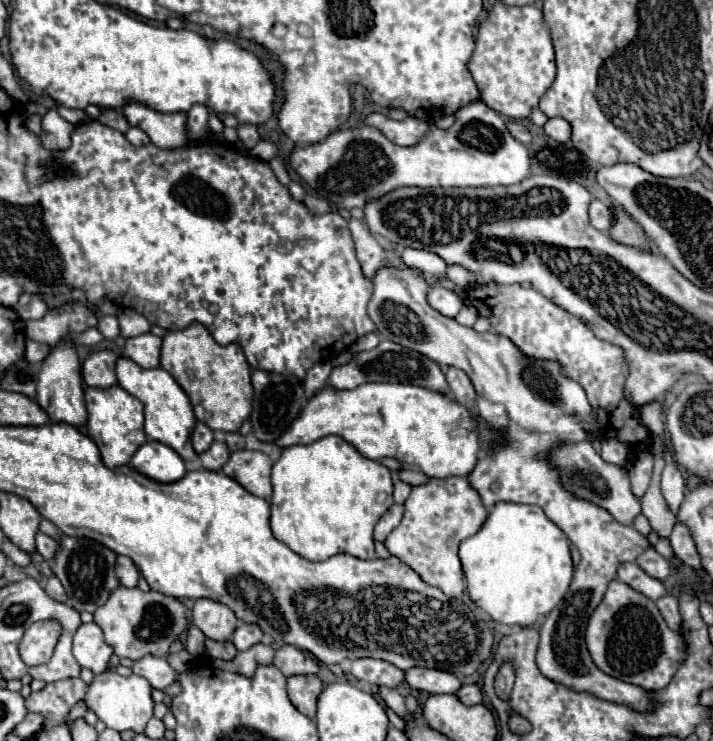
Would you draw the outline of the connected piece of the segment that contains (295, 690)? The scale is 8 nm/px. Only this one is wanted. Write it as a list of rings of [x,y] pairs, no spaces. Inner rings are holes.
[[[316,675],[288,677],[288,697],[292,705],[308,719],[316,717],[316,701],[322,691],[324,691],[324,685]]]

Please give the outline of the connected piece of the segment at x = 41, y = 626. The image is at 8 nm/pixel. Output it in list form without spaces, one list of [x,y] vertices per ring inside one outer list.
[[[56,621],[34,623],[20,641],[20,657],[26,665],[48,663],[60,635],[60,625]]]

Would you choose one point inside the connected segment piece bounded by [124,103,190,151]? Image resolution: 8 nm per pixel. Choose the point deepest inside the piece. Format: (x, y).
(166, 130)

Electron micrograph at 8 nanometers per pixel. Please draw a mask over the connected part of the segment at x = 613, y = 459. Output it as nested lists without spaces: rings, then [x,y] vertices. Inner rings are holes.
[[[602,439],[602,451],[600,451],[600,457],[606,461],[606,463],[614,463],[614,465],[620,465],[622,469],[626,469],[626,455],[628,455],[628,449],[614,441],[614,439]]]

